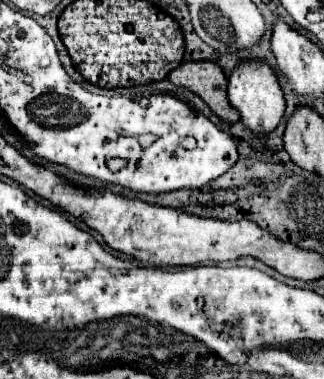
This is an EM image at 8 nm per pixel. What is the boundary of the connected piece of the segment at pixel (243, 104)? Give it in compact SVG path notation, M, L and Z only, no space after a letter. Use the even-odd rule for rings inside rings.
M240 63L228 79L228 101L240 113L240 121L256 135L272 133L284 115L284 95L276 73L266 63Z

